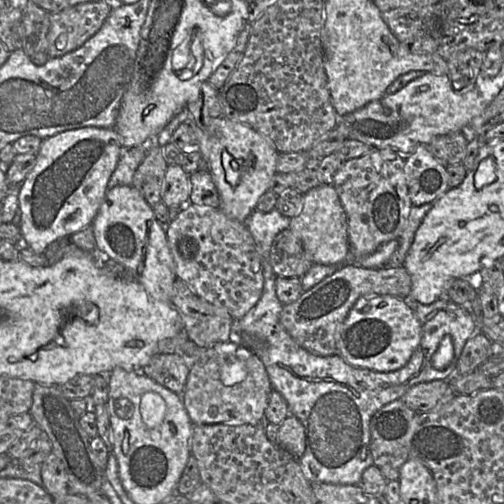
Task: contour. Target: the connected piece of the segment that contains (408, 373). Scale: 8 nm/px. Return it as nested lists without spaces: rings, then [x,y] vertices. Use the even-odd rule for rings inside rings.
[[[274,208],[270,212],[255,210],[244,222],[253,235],[262,256],[264,287],[257,304],[236,322],[235,338],[254,349],[255,354],[261,359],[267,370],[273,389],[278,391],[287,402],[289,415],[298,418],[305,428],[306,450],[303,456],[298,459],[304,477],[311,483],[358,485],[361,484],[363,472],[373,465],[370,448],[370,421],[374,414],[388,403],[401,399],[412,386],[418,383],[450,379],[454,375],[457,361],[465,343],[474,334],[479,333],[476,333],[476,324],[471,314],[450,299],[440,298],[432,304],[425,305],[414,300],[409,295],[403,300],[414,310],[419,318],[422,327],[422,338],[410,360],[400,369],[389,372],[378,372],[352,366],[338,354],[321,356],[309,352],[301,347],[280,323],[283,304],[277,296],[277,275],[271,264],[272,243],[281,231],[289,228],[290,222],[291,218],[280,213],[277,208]],[[445,335],[452,337],[454,358],[446,368],[437,369],[432,364],[432,358]]]

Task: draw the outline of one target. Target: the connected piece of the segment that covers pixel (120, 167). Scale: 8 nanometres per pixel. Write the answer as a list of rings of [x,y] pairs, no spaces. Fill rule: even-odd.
[[[150,137],[143,144],[124,148],[118,164],[108,182],[108,189],[117,185],[132,185],[133,175],[148,153],[150,147],[156,147],[155,137]]]

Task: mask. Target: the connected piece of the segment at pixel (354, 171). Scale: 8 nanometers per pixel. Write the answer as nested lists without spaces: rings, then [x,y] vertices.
[[[371,148],[363,156],[345,161],[336,173],[333,186],[347,217],[350,258],[368,256],[383,244],[400,237],[413,206],[404,168],[404,158],[392,148]]]

